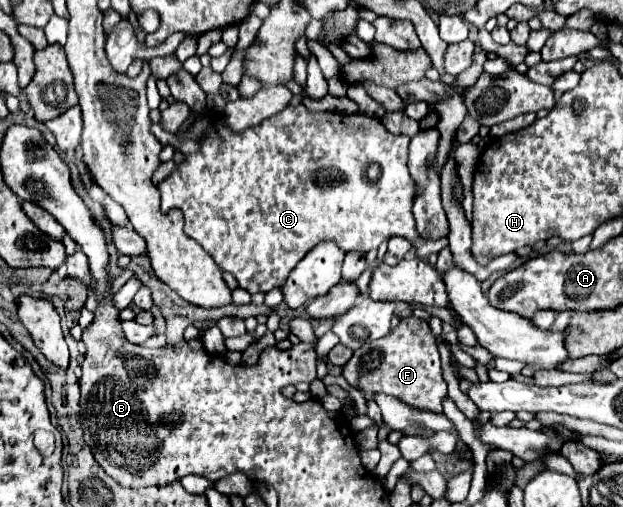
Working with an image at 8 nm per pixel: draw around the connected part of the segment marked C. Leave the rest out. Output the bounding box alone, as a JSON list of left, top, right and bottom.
[159,104,449,292]

